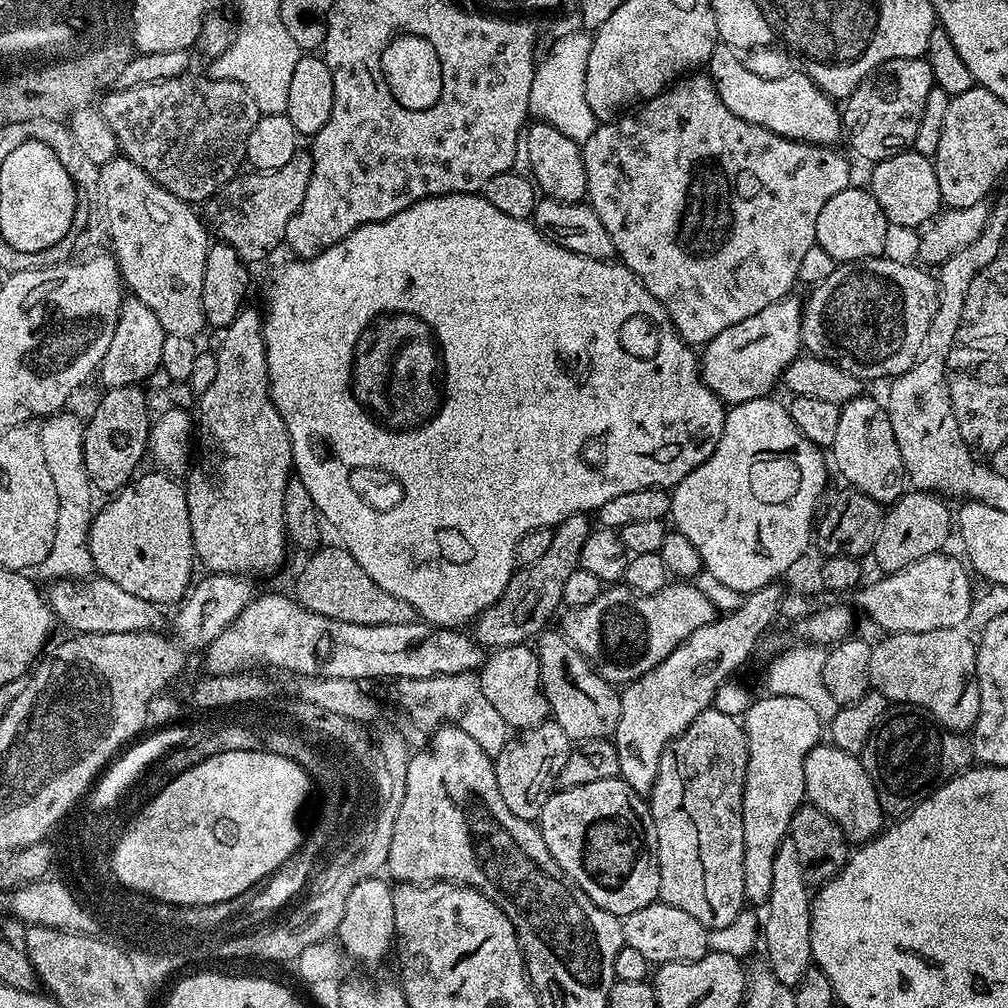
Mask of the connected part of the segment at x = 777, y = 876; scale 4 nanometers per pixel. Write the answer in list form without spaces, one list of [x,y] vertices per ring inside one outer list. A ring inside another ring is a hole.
[[[790,838],[780,844],[774,858],[774,878],[770,885],[770,898],[762,916],[762,948],[768,951],[767,967],[772,969],[777,985],[795,989],[808,968],[813,967],[812,943],[812,900],[810,885],[804,878],[804,868],[798,862],[798,850]]]

